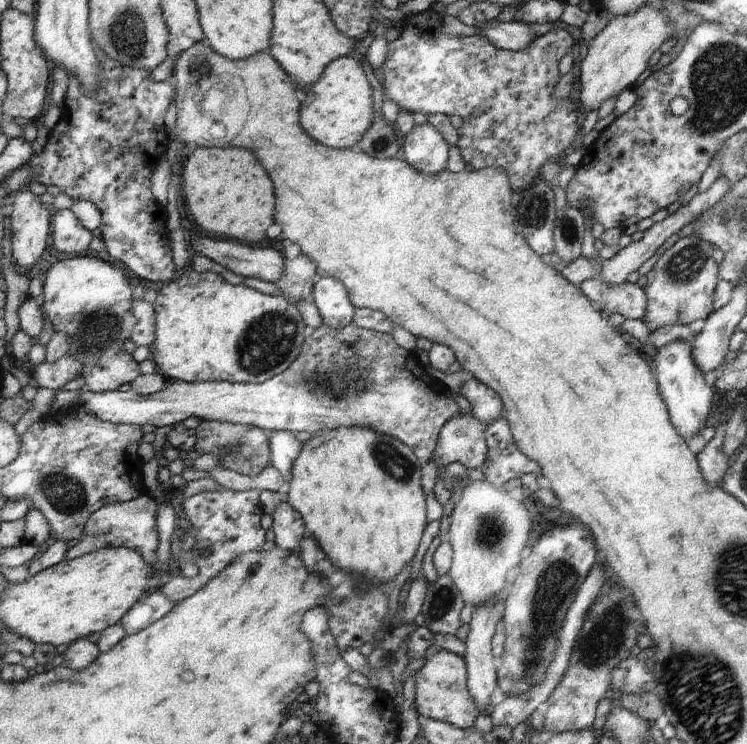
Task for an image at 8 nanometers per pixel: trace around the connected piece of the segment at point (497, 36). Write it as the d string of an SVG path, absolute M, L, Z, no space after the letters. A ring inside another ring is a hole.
M493 19L487 23L480 24L479 35L487 37L502 49L524 50L537 38L532 28L526 26L525 22L516 20L501 22Z

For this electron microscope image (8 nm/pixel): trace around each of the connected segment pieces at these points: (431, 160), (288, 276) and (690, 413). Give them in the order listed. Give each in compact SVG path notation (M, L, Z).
M431 123L415 125L403 139L403 157L413 168L434 176L448 170L450 147L448 140Z
M302 253L296 260L288 260L282 280L272 284L289 295L292 302L312 301L318 279L318 264Z
M674 340L657 349L654 366L656 366L655 379L660 389L661 399L668 409L670 422L676 428L676 432L682 436L682 440L688 443L695 436L700 436L698 432L706 428L706 421L716 408L719 394L706 384L705 375L692 358L691 344L686 340Z

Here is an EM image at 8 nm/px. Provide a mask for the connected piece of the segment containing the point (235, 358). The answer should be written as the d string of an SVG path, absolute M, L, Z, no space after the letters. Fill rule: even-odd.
M187 266L179 278L164 283L155 302L158 338L151 358L171 381L228 381L236 383L263 383L286 372L303 353L306 342L306 322L296 305L284 296L264 294L255 288L230 284L213 271L198 272Z

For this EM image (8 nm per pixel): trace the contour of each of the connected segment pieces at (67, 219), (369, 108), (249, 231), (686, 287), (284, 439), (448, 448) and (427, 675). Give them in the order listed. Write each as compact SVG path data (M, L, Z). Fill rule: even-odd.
M71 209L56 211L54 244L58 251L64 252L68 256L80 256L90 250L94 239L94 232L86 228Z
M354 56L336 60L330 64L322 80L318 80L318 84L306 90L307 99L302 105L302 124L318 142L334 148L354 148L374 126L378 118L378 113L374 111L374 92L362 65L362 59Z
M198 148L194 156L186 162L186 174L183 174L183 190L188 196L188 204L194 210L196 220L210 234L216 234L226 239L254 240L264 242L268 238L268 228L276 222L276 184L270 178L268 170L262 162L246 148Z
M686 237L660 254L657 263L645 275L646 310L642 316L650 332L664 326L686 325L694 320L705 320L713 308L713 294L719 281L719 264L712 254L715 246L706 240Z
M276 431L270 442L273 450L271 462L289 483L292 482L294 466L304 450L304 443L294 434L294 431Z
M473 412L460 413L460 416L450 420L442 430L441 439L438 442L438 450L433 456L434 460L438 462L439 470L444 470L452 462L461 462L470 470L481 469L488 462L490 452L486 436L488 427L489 425L484 424Z
M439 649L436 654L428 658L423 668L416 674L414 702L420 715L460 728L473 728L482 714L470 690L467 660L460 654L446 649Z

